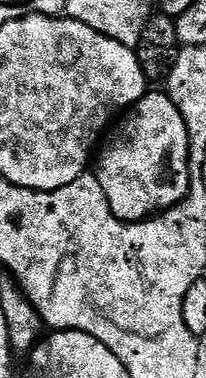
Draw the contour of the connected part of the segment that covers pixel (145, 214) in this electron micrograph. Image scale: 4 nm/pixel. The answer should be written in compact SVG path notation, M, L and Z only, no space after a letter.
M150 90L145 96L140 97L113 125L112 131L105 137L104 143L101 145L101 152L102 157L98 160L96 175L100 186L104 186L104 198L108 198L108 206L112 210L112 214L116 214L116 218L127 222L153 218L168 208L176 207L190 192L188 126L184 126L184 118L180 114L180 110L171 102L165 91Z

